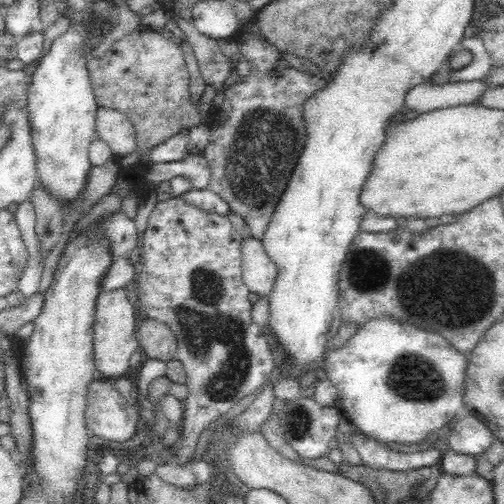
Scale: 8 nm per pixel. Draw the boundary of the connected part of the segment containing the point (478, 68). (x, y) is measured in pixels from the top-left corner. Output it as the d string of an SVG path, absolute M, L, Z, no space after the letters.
M477 35L462 37L462 48L472 53L473 59L464 68L453 71L450 81L483 80L491 69L491 58L482 39Z

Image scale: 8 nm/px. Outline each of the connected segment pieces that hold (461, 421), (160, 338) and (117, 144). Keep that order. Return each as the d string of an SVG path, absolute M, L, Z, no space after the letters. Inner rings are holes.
M460 413L454 420L450 436L447 436L445 448L452 449L458 454L477 457L488 446L491 446L495 439L492 431L480 418L467 413Z
M147 317L142 321L142 324L140 324L137 337L139 340L140 350L144 350L149 359L162 360L166 363L176 360L177 338L167 324Z
M100 107L95 120L96 137L106 142L113 154L124 156L137 150L136 131L122 112Z

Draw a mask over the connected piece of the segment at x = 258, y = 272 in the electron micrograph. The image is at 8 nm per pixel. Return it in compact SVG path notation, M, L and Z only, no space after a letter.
M254 237L243 240L241 246L242 278L246 288L258 296L269 296L273 289L277 268L262 246Z

